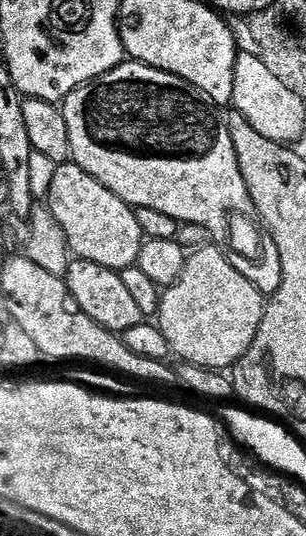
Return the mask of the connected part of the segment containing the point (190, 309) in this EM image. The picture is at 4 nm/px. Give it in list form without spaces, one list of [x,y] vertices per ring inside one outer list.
[[[211,243],[188,256],[179,278],[162,290],[157,314],[159,330],[163,332],[165,339],[169,339],[172,354],[176,358],[179,356],[180,362],[202,369],[227,371],[242,359],[257,335],[257,327],[261,327],[265,308],[265,297],[259,294],[258,287],[251,281],[254,280],[250,276],[240,275],[230,266],[218,244]]]

